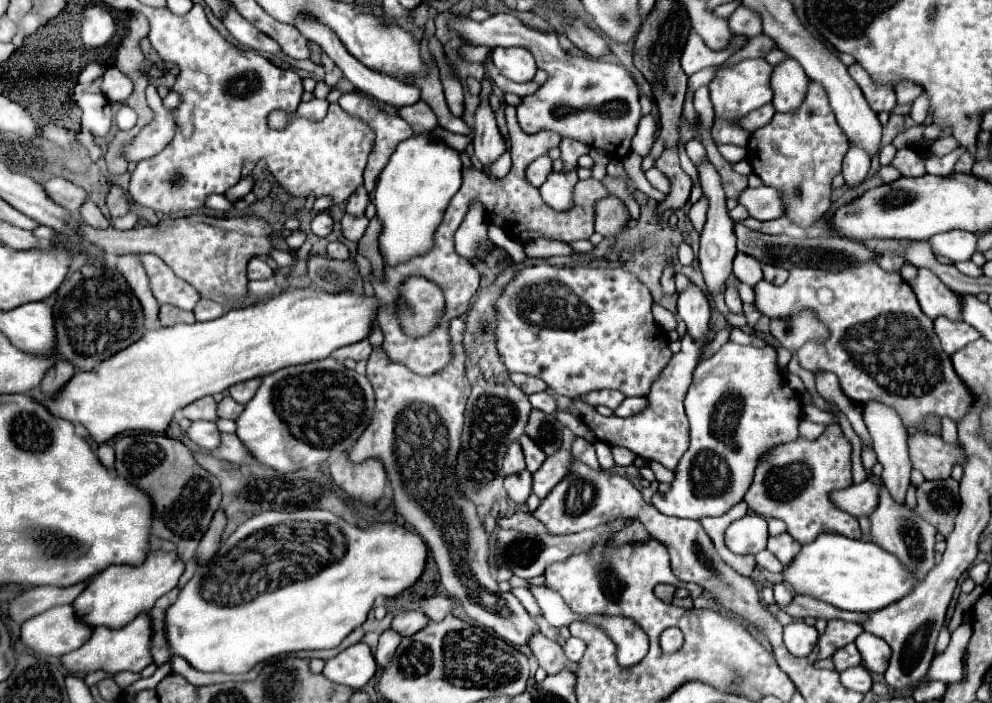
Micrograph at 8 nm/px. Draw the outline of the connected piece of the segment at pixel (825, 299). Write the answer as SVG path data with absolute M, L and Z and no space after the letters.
M875 261L855 263L837 273L797 267L791 271L789 279L783 285L773 285L761 279L753 287L753 291L757 309L771 319L787 317L799 313L801 309L813 309L819 315L819 319L829 327L831 335L825 343L809 342L801 347L797 351L799 365L810 371L823 369L835 373L849 399L861 405L871 399L881 401L899 413L903 425L913 427L919 427L923 417L927 415L951 417L959 421L969 411L973 397L969 397L969 391L965 389L965 385L961 385L961 379L953 371L949 355L941 349L939 337L933 331L933 321L921 311L915 293L909 289L899 273L885 271Z

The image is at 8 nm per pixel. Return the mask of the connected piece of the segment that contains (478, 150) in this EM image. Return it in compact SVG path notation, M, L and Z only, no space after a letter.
M483 79L481 81L481 105L475 113L475 131L473 131L473 147L475 147L475 157L481 161L481 165L491 165L495 163L503 153L505 153L505 139L501 137L497 123L495 123L495 113L489 107L489 93L491 93L491 81Z

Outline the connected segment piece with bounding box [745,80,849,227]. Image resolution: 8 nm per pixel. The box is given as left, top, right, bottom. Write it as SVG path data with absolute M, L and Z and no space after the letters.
M811 80L805 105L797 113L775 113L771 123L751 133L745 159L765 185L781 193L785 217L799 227L811 227L831 207L831 181L841 173L847 149L849 141L837 125L826 91Z

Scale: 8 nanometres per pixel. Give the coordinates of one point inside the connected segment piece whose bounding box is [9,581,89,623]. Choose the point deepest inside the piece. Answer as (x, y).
(33, 601)

